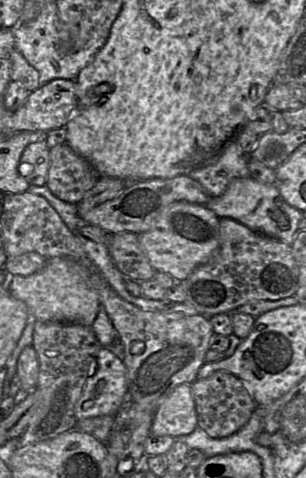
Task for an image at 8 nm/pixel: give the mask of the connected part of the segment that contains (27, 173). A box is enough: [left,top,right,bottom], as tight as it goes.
[19,135,50,186]

